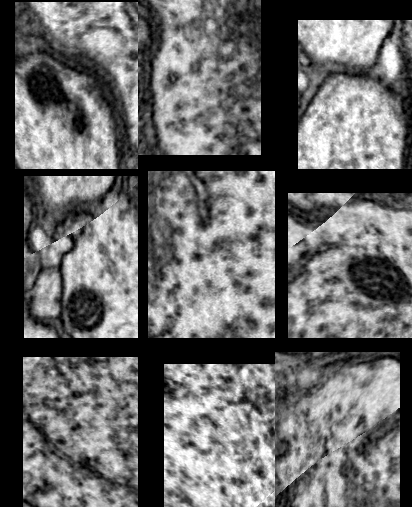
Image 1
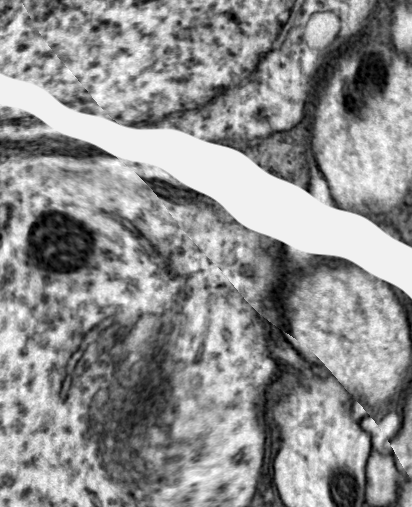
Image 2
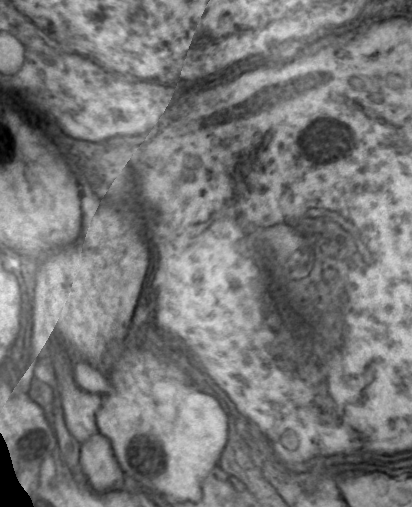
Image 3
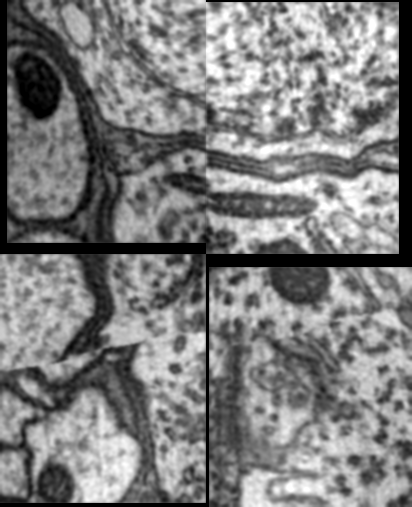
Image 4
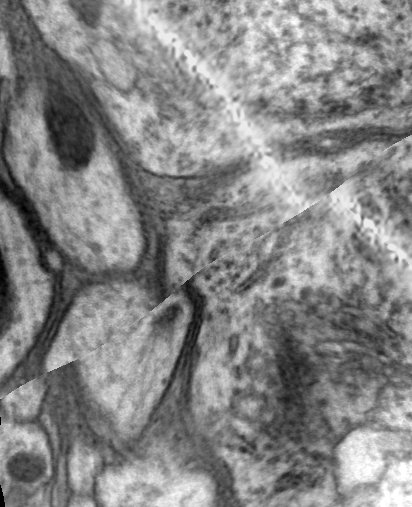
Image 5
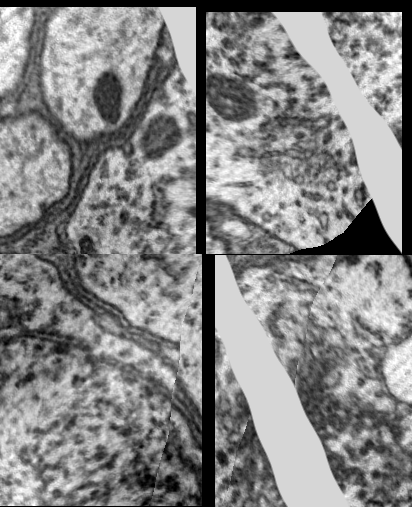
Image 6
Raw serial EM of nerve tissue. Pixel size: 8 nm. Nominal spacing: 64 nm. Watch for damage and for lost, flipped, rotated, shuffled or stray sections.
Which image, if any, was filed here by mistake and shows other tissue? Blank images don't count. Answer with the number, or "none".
none

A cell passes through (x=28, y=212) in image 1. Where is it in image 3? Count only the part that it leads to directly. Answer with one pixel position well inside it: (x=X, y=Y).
(x=80, y=410)

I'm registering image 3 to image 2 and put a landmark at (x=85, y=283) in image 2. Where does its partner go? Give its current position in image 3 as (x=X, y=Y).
(x=323, y=175)

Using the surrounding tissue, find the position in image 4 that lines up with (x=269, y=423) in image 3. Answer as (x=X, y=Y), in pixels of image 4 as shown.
(x=173, y=484)

